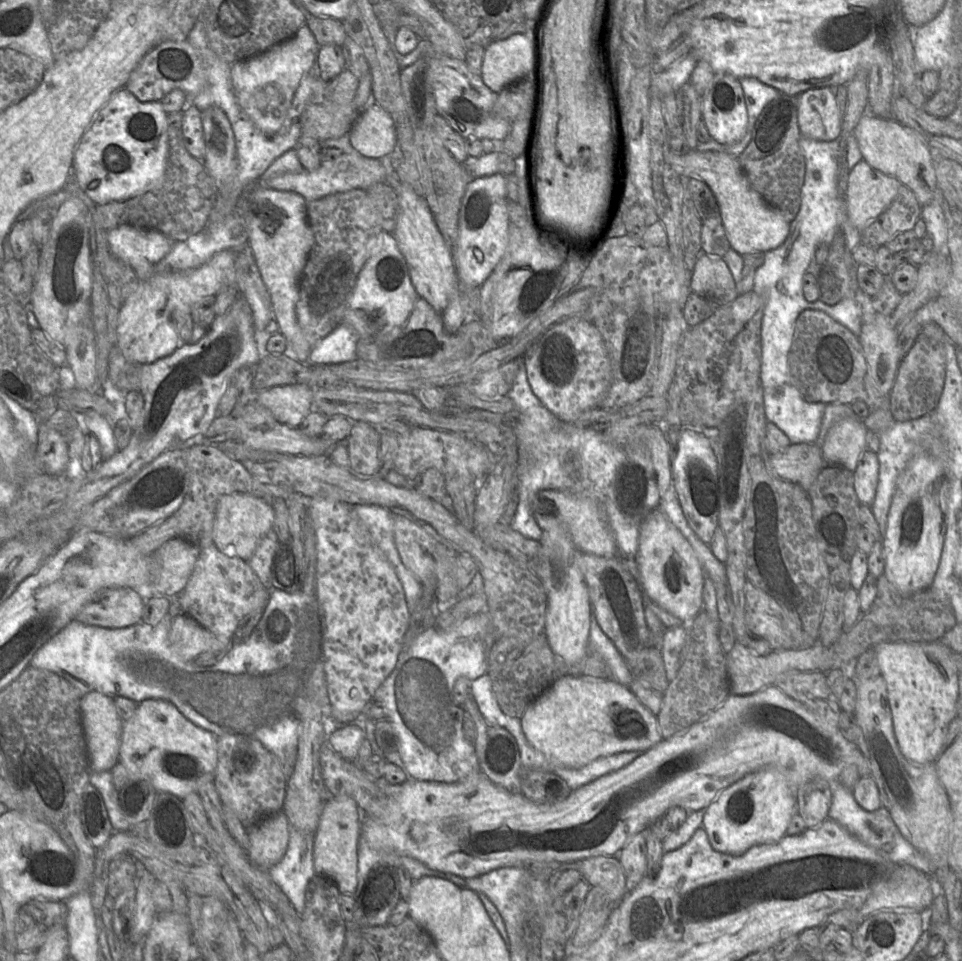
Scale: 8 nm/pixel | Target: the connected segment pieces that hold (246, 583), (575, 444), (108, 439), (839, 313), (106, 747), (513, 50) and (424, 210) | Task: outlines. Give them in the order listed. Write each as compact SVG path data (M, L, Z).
M213 542L200 550L188 583L178 595L182 612L213 633L225 648L232 645L234 633L243 618L264 608L267 600L268 587L262 584L248 562L234 556L230 549L220 550Z
M522 359L507 396L518 408L518 418L514 425L519 454L518 506L510 523L511 528L527 538L539 541L543 530L531 511L531 502L537 493L542 490L570 490L588 494L598 503L615 536L615 556L639 584L639 572L635 561L639 527L632 518L624 516L615 494L618 472L627 460L625 449L606 436L606 427L578 427L553 415L533 393Z
M79 409L73 412L81 420L87 431L99 440L103 460L111 458L119 449L114 438L112 423L92 409Z
M841 135L832 141L817 141L801 136L800 149L805 159L805 176L801 188L801 203L797 216L789 223L790 232L785 242L776 249L767 251L763 264L755 269L753 290L765 298L761 319L761 356L760 356L760 385L763 390L764 412L768 423L776 425L789 439L790 444L815 443L820 432L822 417L827 404L806 401L793 384L789 369L789 353L794 349L794 339L799 336L796 332L795 321L798 315L806 309L820 310L835 321L847 327L855 336L859 336L862 326L862 311L855 299L843 299L835 305L827 305L818 300L811 302L803 295L803 276L820 245L829 246L835 235L841 232L846 246L853 250L860 244L859 231L848 219L844 197L838 188L838 150L843 139Z
M90 692L80 703L82 725L92 772L110 772L119 764L120 738L124 720L120 716L112 696Z
M514 34L504 40L491 41L485 47L481 77L485 85L499 93L512 83L527 76L534 76L535 58L528 34Z
M401 184L396 195L398 212L392 234L405 258L411 282L419 297L425 299L437 312L443 313L451 300L460 294L460 283L452 254L424 197L406 184Z

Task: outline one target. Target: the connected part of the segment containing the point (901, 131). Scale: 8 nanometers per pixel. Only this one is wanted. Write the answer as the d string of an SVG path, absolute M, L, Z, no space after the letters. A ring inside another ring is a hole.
M870 113L860 118L853 134L863 160L872 168L895 177L902 185L909 187L921 207L937 199L939 190L931 152L920 134L897 120L887 120Z

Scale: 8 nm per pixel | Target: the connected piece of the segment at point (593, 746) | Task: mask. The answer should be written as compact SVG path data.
M562 676L548 686L520 718L529 743L555 766L581 768L598 757L624 751L645 752L663 738L657 716L613 679Z

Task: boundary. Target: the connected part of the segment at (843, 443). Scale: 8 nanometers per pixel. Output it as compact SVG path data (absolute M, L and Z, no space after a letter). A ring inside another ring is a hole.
M844 418L837 421L828 431L821 449L826 465L842 466L853 472L861 454L867 449L868 429L859 418Z

